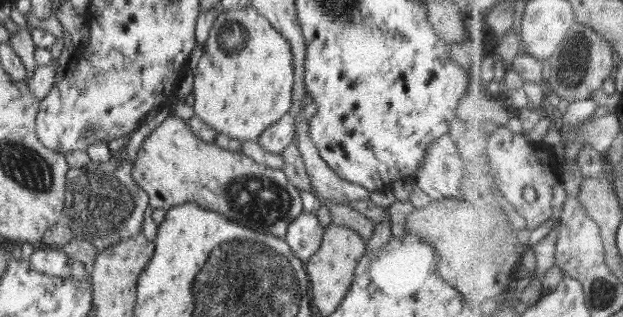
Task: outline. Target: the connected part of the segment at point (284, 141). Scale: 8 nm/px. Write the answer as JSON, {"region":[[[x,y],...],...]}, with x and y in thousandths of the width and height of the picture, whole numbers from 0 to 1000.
{"region":[[[461,353],[445,385],[427,404],[413,435],[416,461],[427,479],[451,486],[472,442],[474,413],[472,366]]]}

